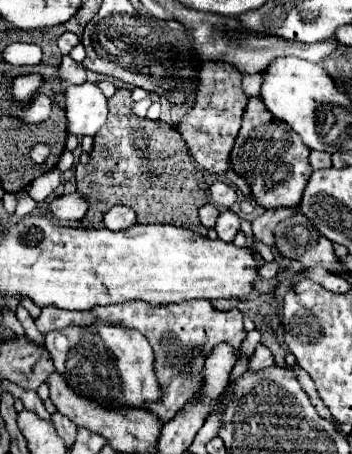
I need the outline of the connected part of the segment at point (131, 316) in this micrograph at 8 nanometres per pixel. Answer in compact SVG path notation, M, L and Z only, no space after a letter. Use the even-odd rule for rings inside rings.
M191 299L171 305L149 305L141 301L141 305L109 305L97 307L93 311L63 311L57 307L45 307L41 317L35 321L41 333L49 333L53 329L63 329L67 325L91 325L95 319L105 319L107 323L121 323L129 329L137 329L143 333L155 353L155 373L157 381L161 381L161 401L157 405L149 405L149 411L157 415L159 421L171 421L187 403L193 403L197 395L203 393L203 367L207 355L219 345L227 343L235 349L235 355L241 357L241 343L247 337L243 327L243 313L239 309L231 311L215 311L207 299Z

